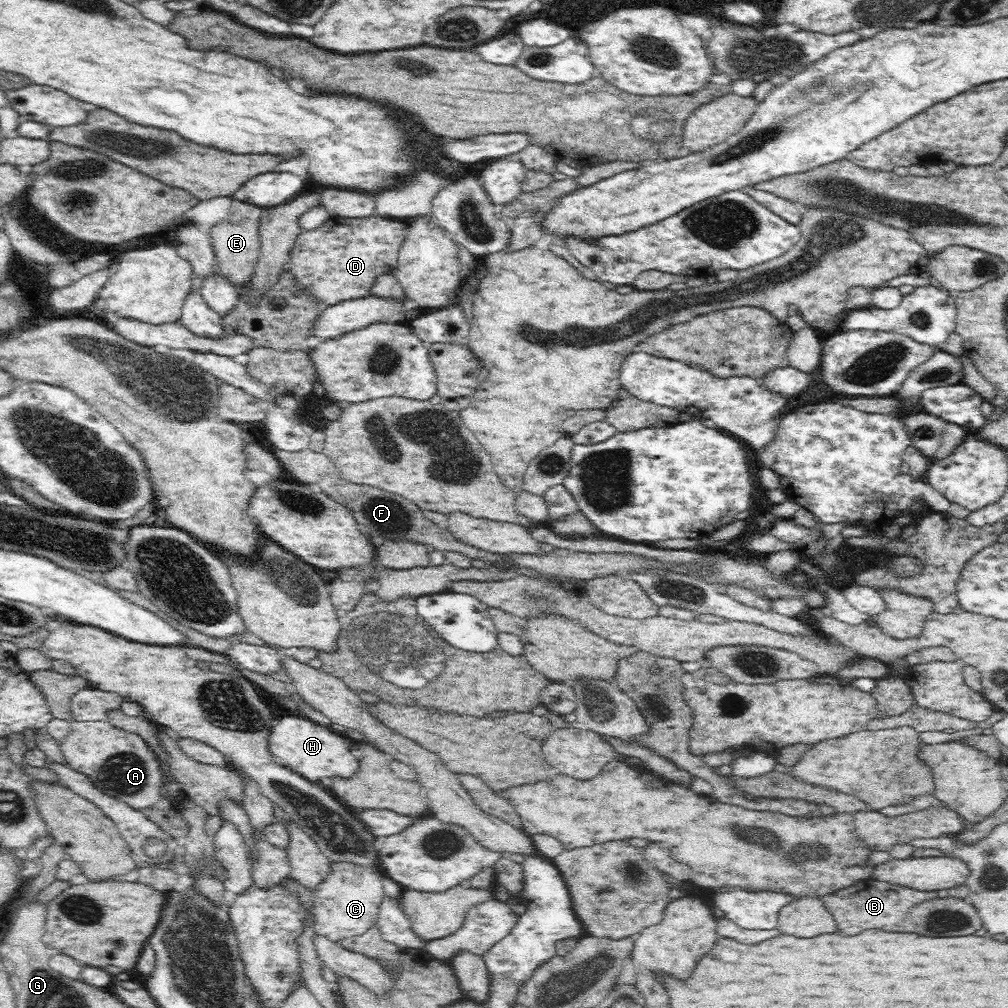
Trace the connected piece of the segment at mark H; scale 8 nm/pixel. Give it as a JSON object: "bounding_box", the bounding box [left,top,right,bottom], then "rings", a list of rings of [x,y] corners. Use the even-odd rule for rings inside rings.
{"bounding_box":[268,714,357,783],"rings":[[[288,714],[277,719],[272,734],[268,736],[268,751],[277,765],[288,768],[313,783],[330,776],[350,776],[357,766],[357,760],[348,745],[342,741],[342,735],[335,734],[333,730],[304,716]]]}

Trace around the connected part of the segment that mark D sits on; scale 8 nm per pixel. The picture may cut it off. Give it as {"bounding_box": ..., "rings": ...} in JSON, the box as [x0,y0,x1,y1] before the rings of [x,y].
{"bounding_box":[285,217,409,307],"rings":[[[366,217],[366,218],[332,218],[314,230],[302,230],[288,250],[285,270],[294,276],[302,291],[310,297],[323,302],[328,307],[340,304],[345,300],[362,298],[372,295],[373,287],[378,278],[386,274],[393,274],[398,260],[399,250],[406,240],[409,227],[394,218]]]}

